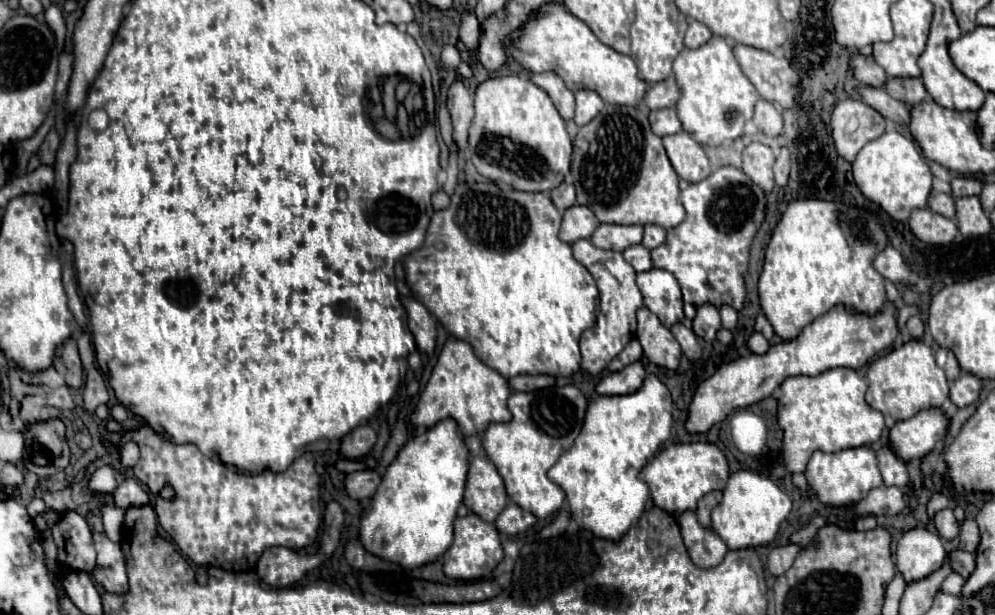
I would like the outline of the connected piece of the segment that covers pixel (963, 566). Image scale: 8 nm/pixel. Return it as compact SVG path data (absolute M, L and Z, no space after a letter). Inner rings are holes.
M959 548L949 552L949 562L951 562L953 572L961 574L963 578L969 578L969 574L975 570L975 554L959 550Z

